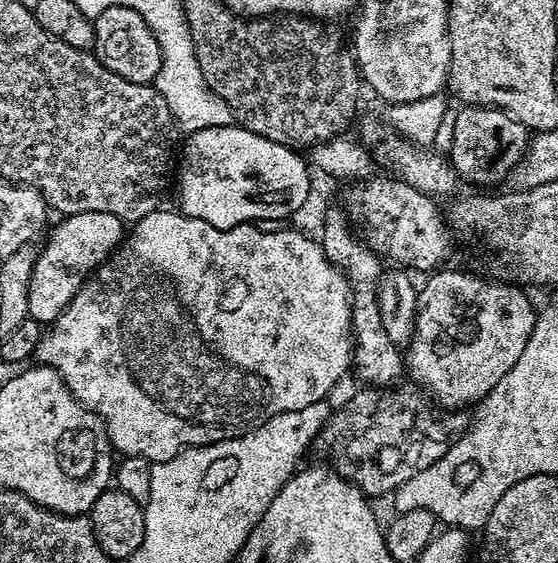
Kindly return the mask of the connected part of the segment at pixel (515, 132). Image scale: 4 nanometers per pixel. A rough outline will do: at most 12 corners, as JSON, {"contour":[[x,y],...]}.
{"contour":[[461,106],[446,152],[461,180],[517,170],[529,128],[498,107]]}

